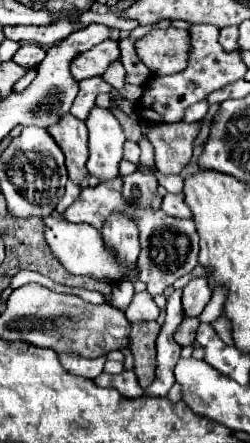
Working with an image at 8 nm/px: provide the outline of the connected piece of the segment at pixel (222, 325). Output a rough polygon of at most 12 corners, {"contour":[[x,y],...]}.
{"contour":[[227,316],[217,318],[211,326],[219,338],[233,344],[231,320]]}

